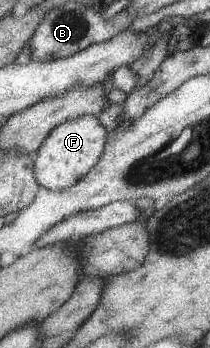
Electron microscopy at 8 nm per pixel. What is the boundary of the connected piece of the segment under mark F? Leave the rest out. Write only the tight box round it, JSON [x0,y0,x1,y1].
[35,115,108,191]

